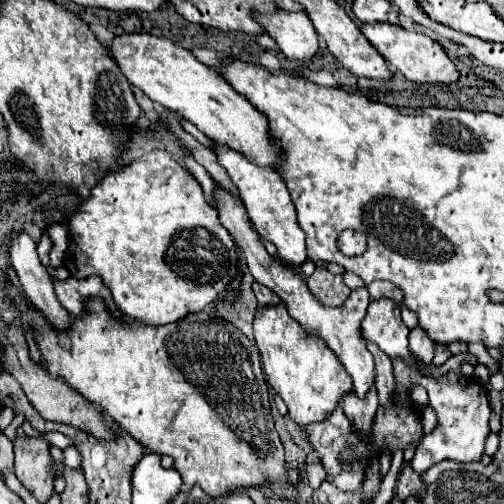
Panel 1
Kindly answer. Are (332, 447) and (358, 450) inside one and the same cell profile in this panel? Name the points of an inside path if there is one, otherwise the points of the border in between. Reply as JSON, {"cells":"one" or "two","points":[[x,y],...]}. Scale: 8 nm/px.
{"cells":"one","points":[[347,452]]}

